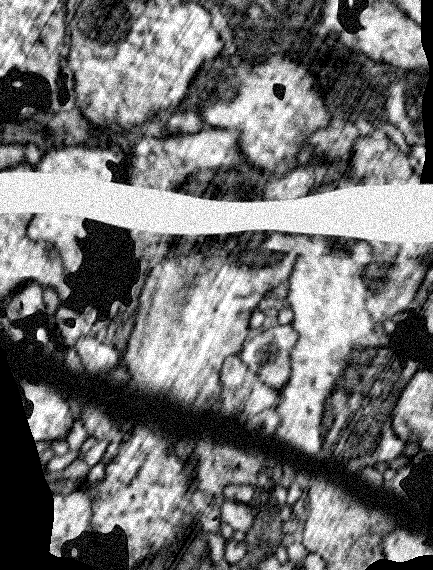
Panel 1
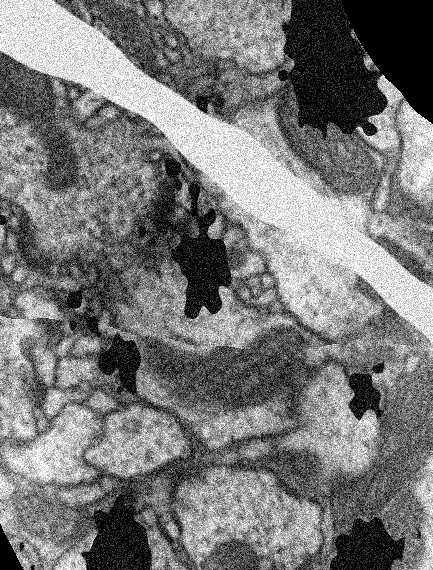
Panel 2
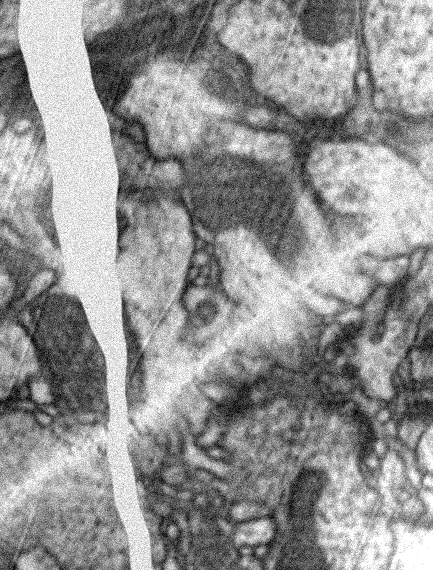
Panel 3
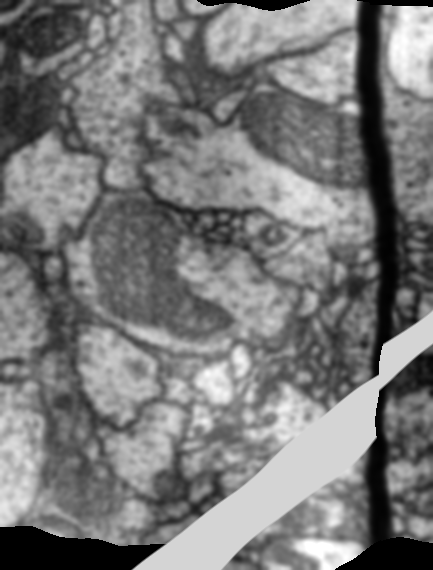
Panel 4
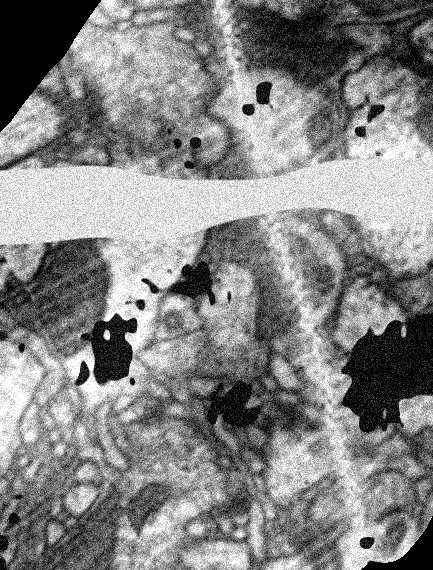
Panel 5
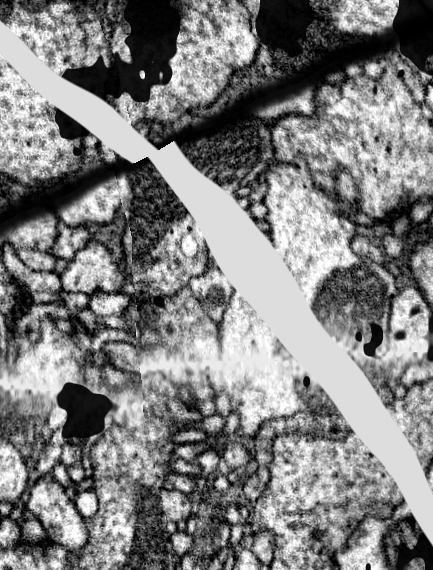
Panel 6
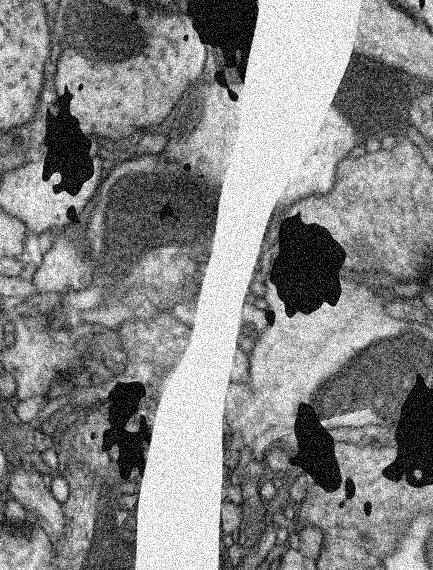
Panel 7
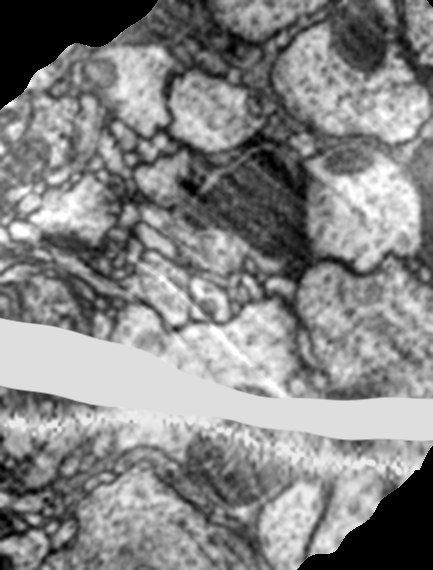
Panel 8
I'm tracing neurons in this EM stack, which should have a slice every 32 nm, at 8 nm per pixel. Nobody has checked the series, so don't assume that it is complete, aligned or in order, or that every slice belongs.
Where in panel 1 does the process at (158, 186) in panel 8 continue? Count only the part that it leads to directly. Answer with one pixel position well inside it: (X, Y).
(95, 358)

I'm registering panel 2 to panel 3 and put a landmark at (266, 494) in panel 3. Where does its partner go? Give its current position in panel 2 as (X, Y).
(96, 141)

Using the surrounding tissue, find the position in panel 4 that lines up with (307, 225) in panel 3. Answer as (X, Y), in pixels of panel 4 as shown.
(172, 338)

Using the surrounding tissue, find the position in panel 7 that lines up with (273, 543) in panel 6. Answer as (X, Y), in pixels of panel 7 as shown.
(319, 542)

